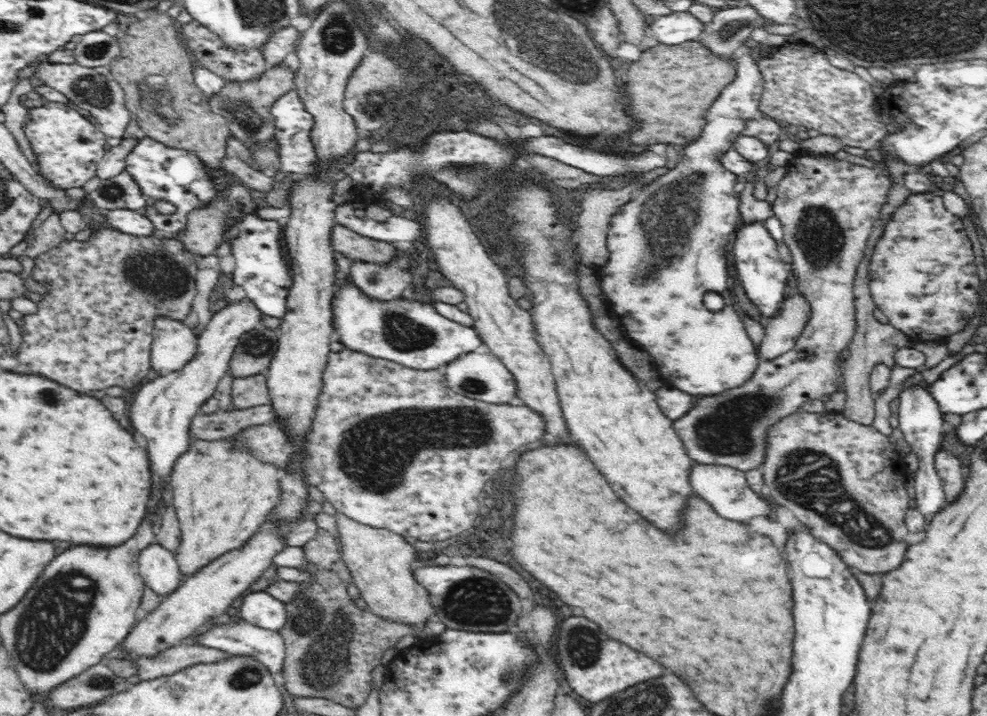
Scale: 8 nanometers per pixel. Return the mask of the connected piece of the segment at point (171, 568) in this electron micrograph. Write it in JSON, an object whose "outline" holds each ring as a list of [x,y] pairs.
{"outline":[[[156,542],[141,550],[138,557],[138,574],[145,586],[164,598],[174,592],[182,583],[175,554]]]}

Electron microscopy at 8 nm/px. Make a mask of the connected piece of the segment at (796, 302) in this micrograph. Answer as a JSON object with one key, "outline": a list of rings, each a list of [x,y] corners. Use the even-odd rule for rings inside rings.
{"outline":[[[791,270],[786,281],[781,309],[774,317],[764,320],[765,335],[758,348],[761,358],[772,360],[791,351],[808,320],[810,302],[806,301],[806,297],[798,289],[798,277],[794,277]]]}

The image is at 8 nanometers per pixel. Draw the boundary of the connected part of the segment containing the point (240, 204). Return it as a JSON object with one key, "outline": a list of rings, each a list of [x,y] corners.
{"outline":[[[227,177],[228,188],[222,190],[212,202],[194,209],[187,218],[187,224],[181,233],[178,233],[178,241],[184,245],[186,251],[192,255],[212,255],[222,242],[226,230],[234,224],[234,220],[242,218],[244,214],[255,213],[258,209],[256,203],[252,201],[251,190],[238,178]]]}

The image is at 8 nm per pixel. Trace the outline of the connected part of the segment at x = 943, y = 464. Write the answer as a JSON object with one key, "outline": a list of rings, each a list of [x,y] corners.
{"outline":[[[940,451],[934,459],[934,467],[942,479],[943,491],[946,493],[945,505],[954,502],[954,498],[964,490],[964,474],[960,460],[950,451]]]}

